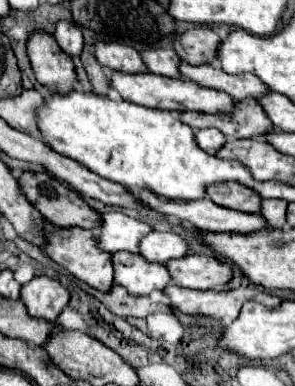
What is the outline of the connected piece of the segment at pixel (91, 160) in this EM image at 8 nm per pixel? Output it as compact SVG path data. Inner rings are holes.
M54 91L48 101L44 99L44 105L36 109L36 125L52 151L124 187L150 189L170 199L202 199L206 197L206 187L212 183L256 183L256 179L244 171L242 163L216 159L200 151L194 141L194 131L168 111L128 101L112 101L94 93L70 91L62 95Z

